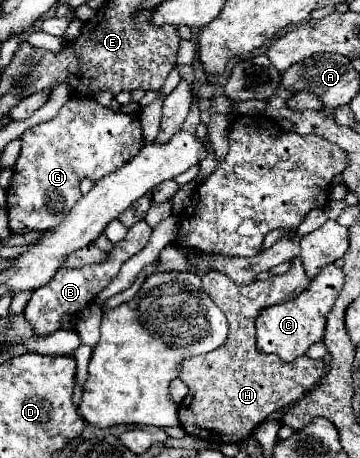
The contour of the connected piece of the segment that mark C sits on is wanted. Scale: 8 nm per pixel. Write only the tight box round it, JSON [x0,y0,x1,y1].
[256,263,344,363]

